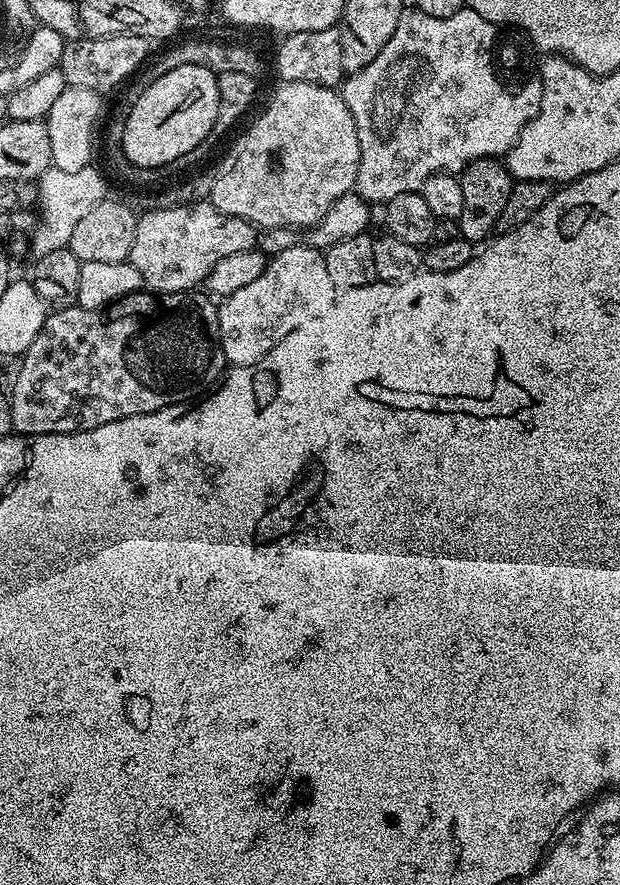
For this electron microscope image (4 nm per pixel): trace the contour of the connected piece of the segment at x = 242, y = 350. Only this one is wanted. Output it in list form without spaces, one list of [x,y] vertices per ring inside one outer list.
[[[298,242],[282,250],[282,254],[269,259],[254,282],[223,297],[216,317],[225,361],[232,366],[258,363],[279,340],[290,334],[290,330],[298,330],[298,326],[310,322],[310,318],[326,314],[337,295],[321,249],[313,248],[307,242]]]

